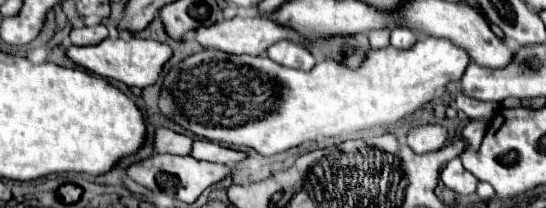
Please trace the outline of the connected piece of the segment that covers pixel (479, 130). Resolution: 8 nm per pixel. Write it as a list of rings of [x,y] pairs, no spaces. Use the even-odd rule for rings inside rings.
[[[471,119],[465,127],[463,127],[463,137],[469,141],[469,149],[477,149],[481,145],[481,139],[485,135],[489,127],[489,119]]]

